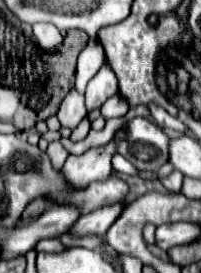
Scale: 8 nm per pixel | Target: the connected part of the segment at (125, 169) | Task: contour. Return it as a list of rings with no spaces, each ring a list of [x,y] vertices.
[[[117,154],[113,158],[113,170],[119,172],[119,174],[127,174],[127,176],[139,176],[139,170],[121,154]]]

